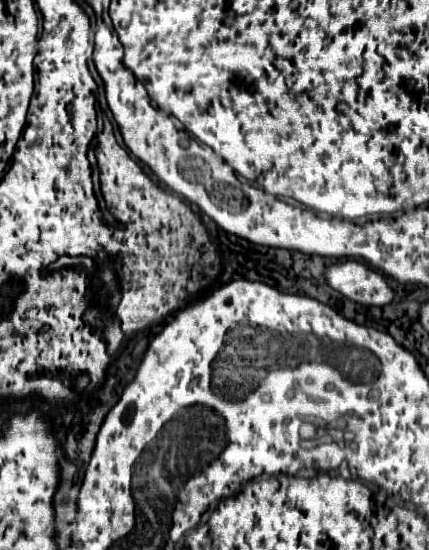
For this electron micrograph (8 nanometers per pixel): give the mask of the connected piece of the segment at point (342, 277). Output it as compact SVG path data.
M352 259L328 265L324 277L334 291L362 305L386 305L394 299L394 291L378 271Z

